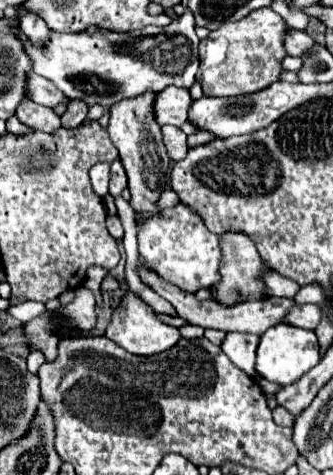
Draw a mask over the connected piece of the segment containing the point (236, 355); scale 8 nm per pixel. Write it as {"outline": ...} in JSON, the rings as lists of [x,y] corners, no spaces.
{"outline":[[[227,333],[225,341],[221,343],[223,353],[227,353],[227,357],[239,367],[243,369],[247,375],[255,377],[255,347],[259,343],[259,335],[251,335],[251,333]]]}

